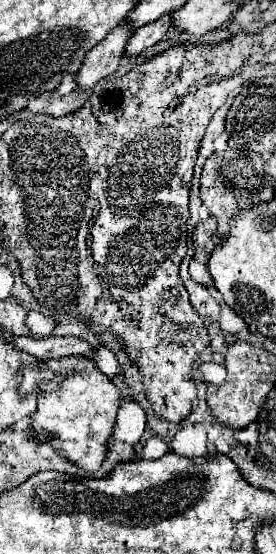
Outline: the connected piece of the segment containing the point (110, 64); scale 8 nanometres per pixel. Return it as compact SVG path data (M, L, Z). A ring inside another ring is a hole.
M113 28L105 40L101 40L91 52L87 52L79 72L75 74L77 90L93 88L101 78L113 74L123 58L123 48L131 38L131 28Z

